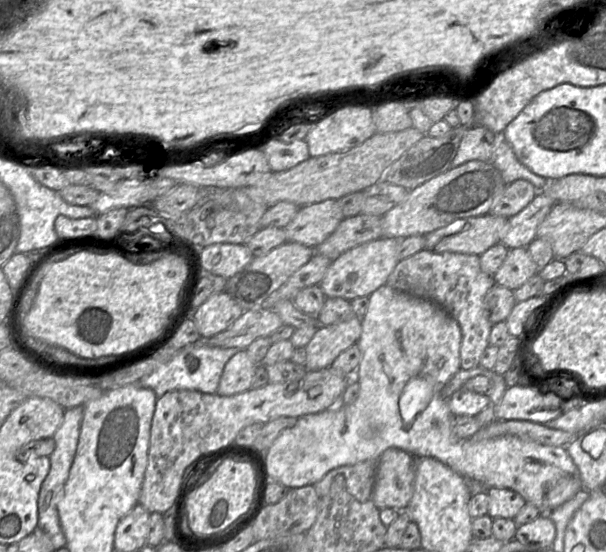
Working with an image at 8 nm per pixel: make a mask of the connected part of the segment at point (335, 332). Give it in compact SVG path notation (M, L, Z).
M357 316L328 326L319 326L306 345L307 370L329 368L340 353L356 344L361 336L362 321Z

